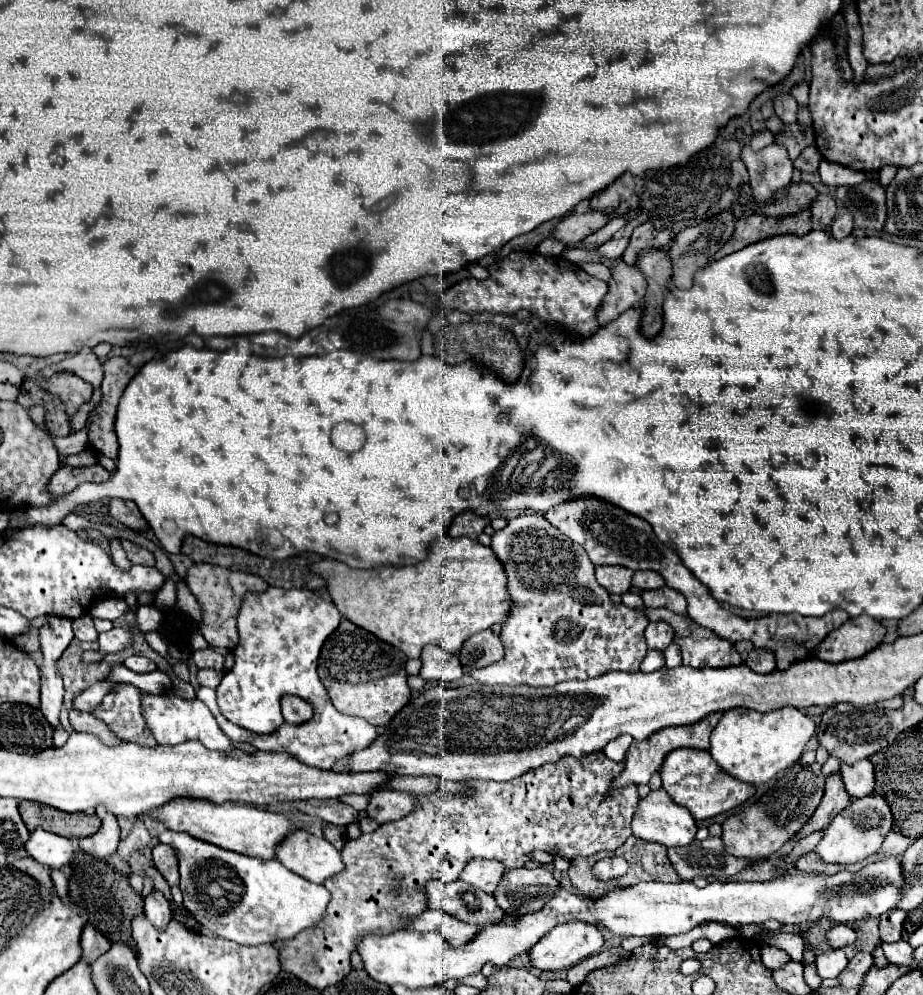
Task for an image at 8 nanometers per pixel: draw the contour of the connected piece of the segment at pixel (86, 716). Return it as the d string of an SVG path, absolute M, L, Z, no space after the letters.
M71 710L69 712L69 722L71 722L71 726L75 728L75 730L83 730L83 732L91 732L91 734L95 734L95 736L99 736L99 738L103 738L103 742L107 742L107 746L115 746L115 744L119 744L121 740L119 738L115 738L113 734L111 734L111 730L107 730L107 724L103 724L101 720L97 720L97 718L93 718L93 714L89 714L89 712L81 712L81 710Z

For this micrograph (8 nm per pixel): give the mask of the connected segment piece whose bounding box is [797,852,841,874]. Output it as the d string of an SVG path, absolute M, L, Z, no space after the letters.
M805 854L799 858L797 862L799 870L801 872L825 872L825 874L835 874L841 870L841 866L831 866L831 864L825 864L825 862L819 862L819 858L815 858L815 854Z

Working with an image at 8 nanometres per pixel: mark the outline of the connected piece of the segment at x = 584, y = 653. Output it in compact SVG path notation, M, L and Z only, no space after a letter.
M521 514L511 518L503 530L497 530L491 538L491 548L503 562L509 578L509 594L513 600L511 614L501 630L501 640L505 646L505 658L487 668L471 670L469 674L487 686L507 684L507 686L553 686L563 680L587 680L601 676L611 670L637 672L641 660L647 654L647 644L643 638L647 616L627 606L615 606L609 592L595 580L595 566L587 558L587 552L577 542L563 538L559 530L549 524L541 514Z

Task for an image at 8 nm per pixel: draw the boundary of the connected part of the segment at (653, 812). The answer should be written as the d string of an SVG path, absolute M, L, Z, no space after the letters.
M663 788L639 800L633 818L633 836L663 846L687 846L695 834L697 822L691 812L675 804Z

